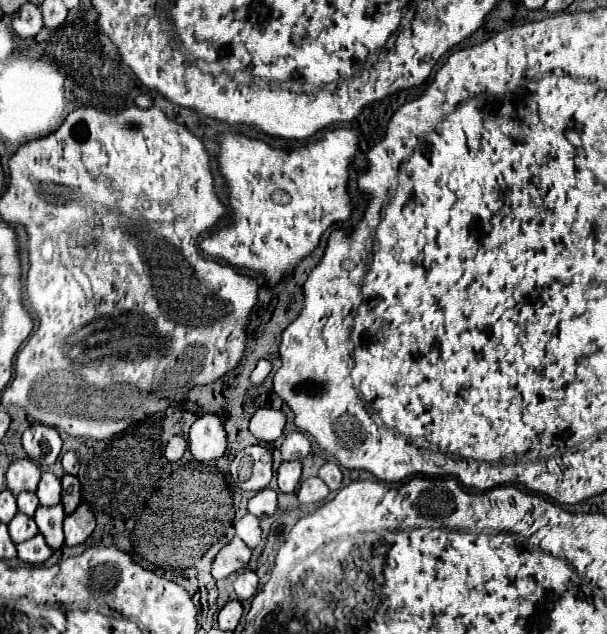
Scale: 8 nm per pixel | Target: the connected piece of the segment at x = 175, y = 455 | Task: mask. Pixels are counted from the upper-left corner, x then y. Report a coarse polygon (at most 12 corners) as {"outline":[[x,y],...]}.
{"outline":[[172,437],[164,449],[168,461],[178,461],[186,451],[182,437]]}

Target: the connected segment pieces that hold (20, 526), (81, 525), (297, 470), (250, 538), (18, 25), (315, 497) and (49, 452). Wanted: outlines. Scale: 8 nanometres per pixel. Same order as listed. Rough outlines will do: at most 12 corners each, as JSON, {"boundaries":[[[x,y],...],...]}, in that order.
{"boundaries":[[[16,513],[8,523],[12,541],[18,545],[32,539],[38,527],[32,517]],[[86,503],[64,519],[64,543],[84,543],[96,527]],[[300,461],[278,467],[278,487],[294,493],[302,475]],[[246,515],[234,525],[250,549],[262,539],[260,519]],[[24,3],[12,25],[18,37],[34,37],[42,29],[42,13]],[[320,477],[300,483],[296,497],[302,505],[324,501],[330,493]],[[34,423],[22,445],[38,465],[54,465],[62,451],[56,427]]]}

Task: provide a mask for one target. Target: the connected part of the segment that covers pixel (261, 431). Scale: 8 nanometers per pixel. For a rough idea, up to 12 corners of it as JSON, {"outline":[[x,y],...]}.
{"outline":[[258,409],[250,421],[256,439],[272,443],[282,435],[286,417]]}

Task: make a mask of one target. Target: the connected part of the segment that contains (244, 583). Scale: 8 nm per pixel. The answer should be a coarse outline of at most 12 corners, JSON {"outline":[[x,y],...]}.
{"outline":[[242,571],[234,581],[238,601],[252,599],[258,589],[254,571]]}

